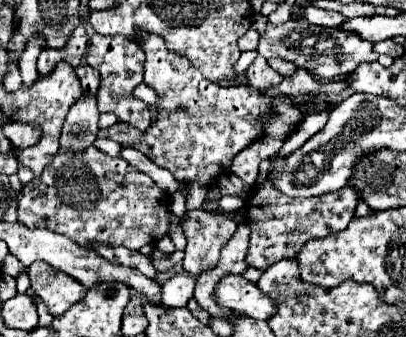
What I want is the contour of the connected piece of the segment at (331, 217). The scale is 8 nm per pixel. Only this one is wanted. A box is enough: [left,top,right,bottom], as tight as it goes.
[245,157,359,269]

